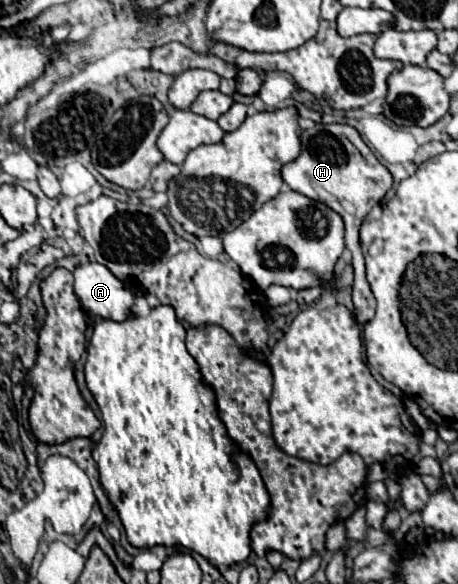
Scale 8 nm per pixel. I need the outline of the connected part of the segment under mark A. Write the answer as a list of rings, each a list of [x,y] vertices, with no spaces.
[[[86,264],[74,270],[74,292],[92,316],[122,322],[134,308],[134,294],[102,264]]]

